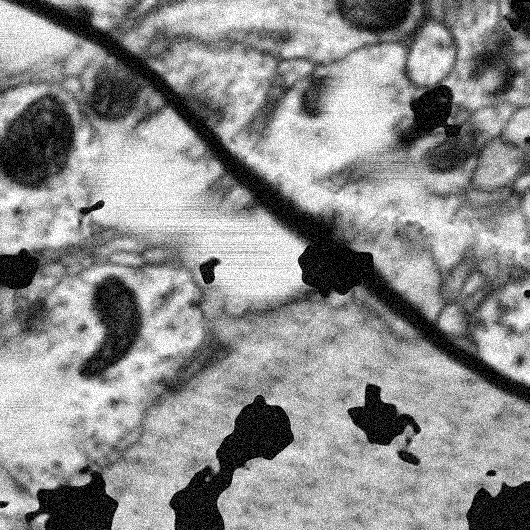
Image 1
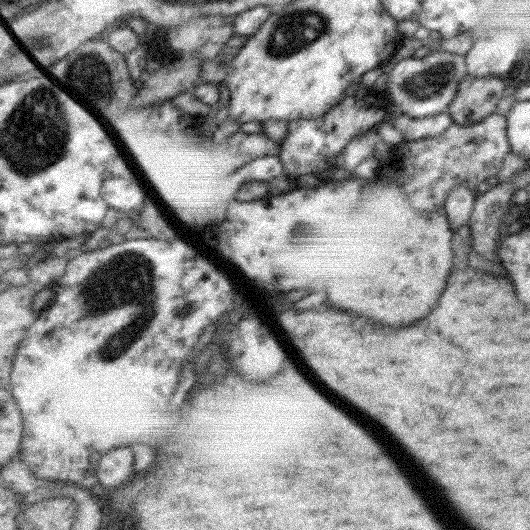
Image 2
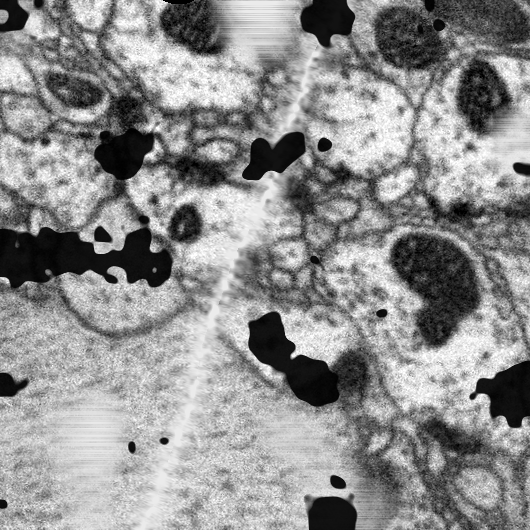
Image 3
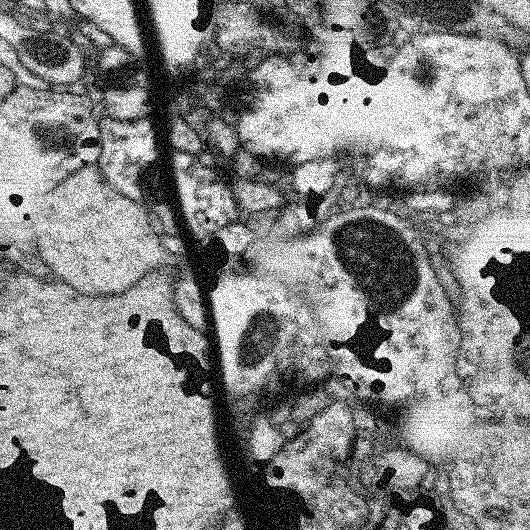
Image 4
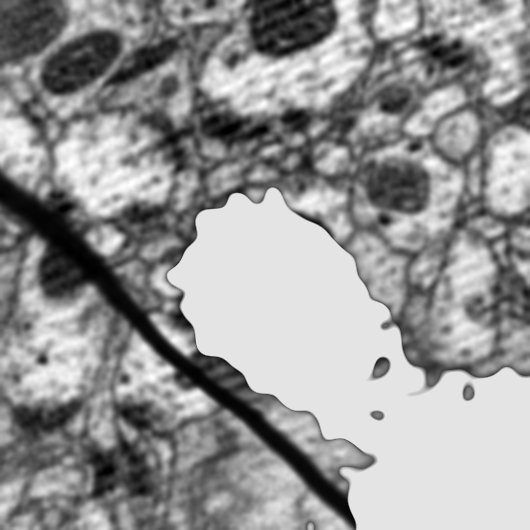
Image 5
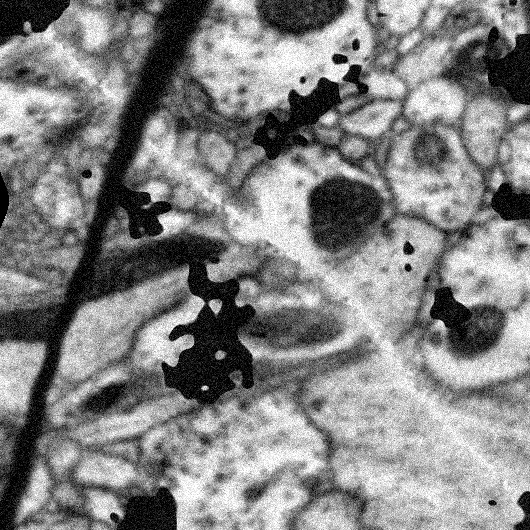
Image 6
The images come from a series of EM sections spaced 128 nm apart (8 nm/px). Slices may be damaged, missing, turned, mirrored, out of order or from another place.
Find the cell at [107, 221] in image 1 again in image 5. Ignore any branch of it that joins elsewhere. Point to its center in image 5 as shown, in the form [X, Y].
[102, 241]

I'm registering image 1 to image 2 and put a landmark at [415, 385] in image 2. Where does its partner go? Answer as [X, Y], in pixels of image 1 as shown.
[420, 404]

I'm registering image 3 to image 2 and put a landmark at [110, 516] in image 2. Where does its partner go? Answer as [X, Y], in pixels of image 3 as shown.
[437, 491]

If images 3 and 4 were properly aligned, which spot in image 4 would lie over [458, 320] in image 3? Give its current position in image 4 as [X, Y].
[395, 302]

